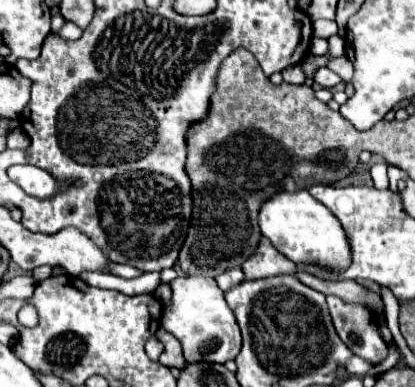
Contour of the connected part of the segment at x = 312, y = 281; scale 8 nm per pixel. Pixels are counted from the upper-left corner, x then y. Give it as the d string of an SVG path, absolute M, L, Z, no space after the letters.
M298 270L294 274L302 284L322 292L324 296L328 294L334 294L338 298L342 298L344 302L360 302L362 306L368 306L368 304L374 304L374 312L376 314L384 314L382 310L382 298L374 292L366 292L358 282L352 282L352 280L340 280L340 282L328 282L328 280L322 280L322 278L316 278L312 274L304 274L302 270Z

